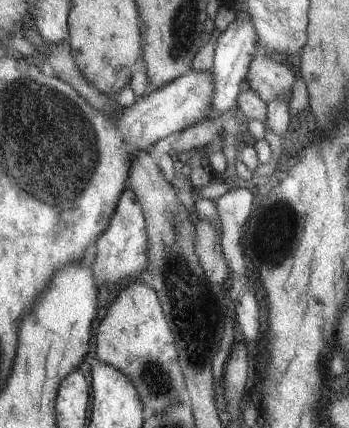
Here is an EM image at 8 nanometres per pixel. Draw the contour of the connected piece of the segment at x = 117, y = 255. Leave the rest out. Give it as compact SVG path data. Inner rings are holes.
M128 187L121 191L114 211L111 213L108 225L95 239L96 254L92 261L90 271L96 279L96 283L114 283L124 277L137 277L145 268L146 256L146 232L141 205L137 201L136 194Z

